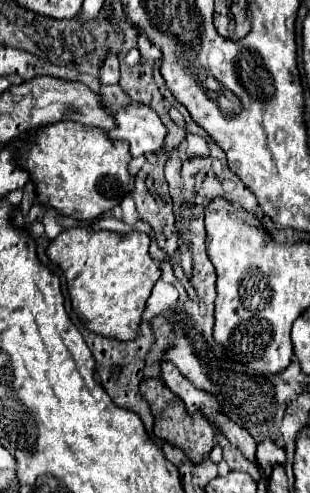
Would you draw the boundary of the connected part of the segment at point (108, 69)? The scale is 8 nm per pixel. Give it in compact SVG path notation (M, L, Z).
M107 57L107 61L101 67L101 83L103 85L113 85L119 81L119 59L117 57Z

